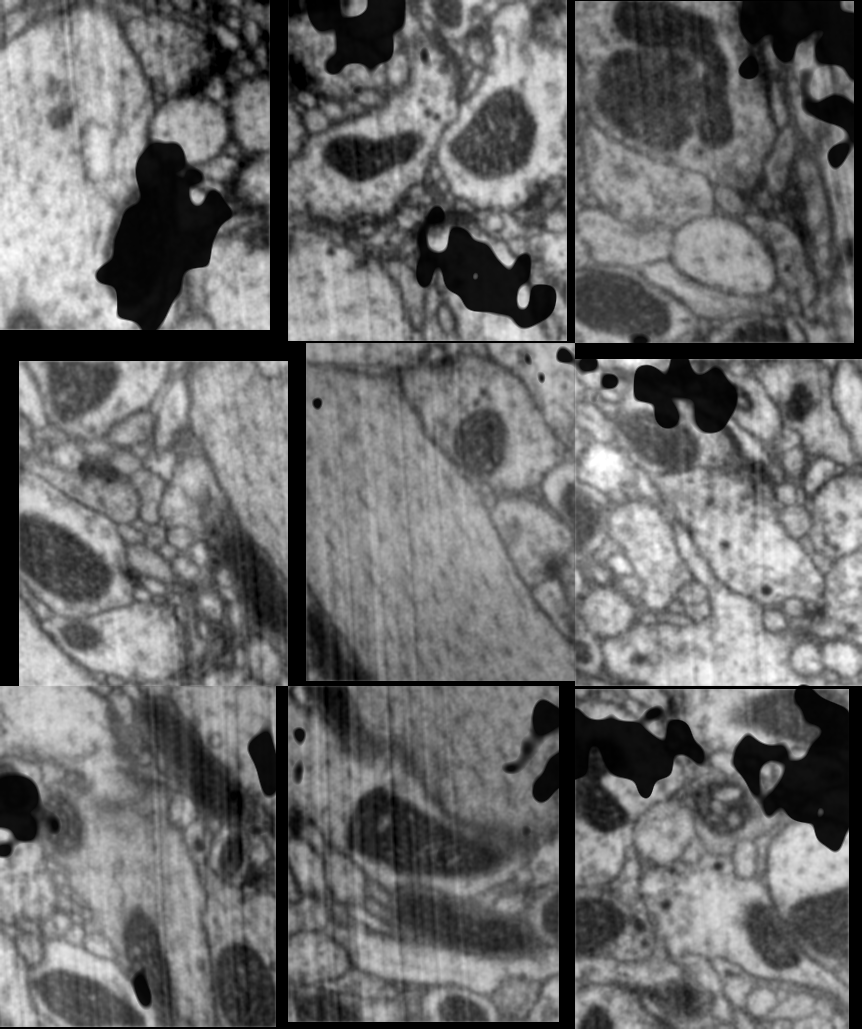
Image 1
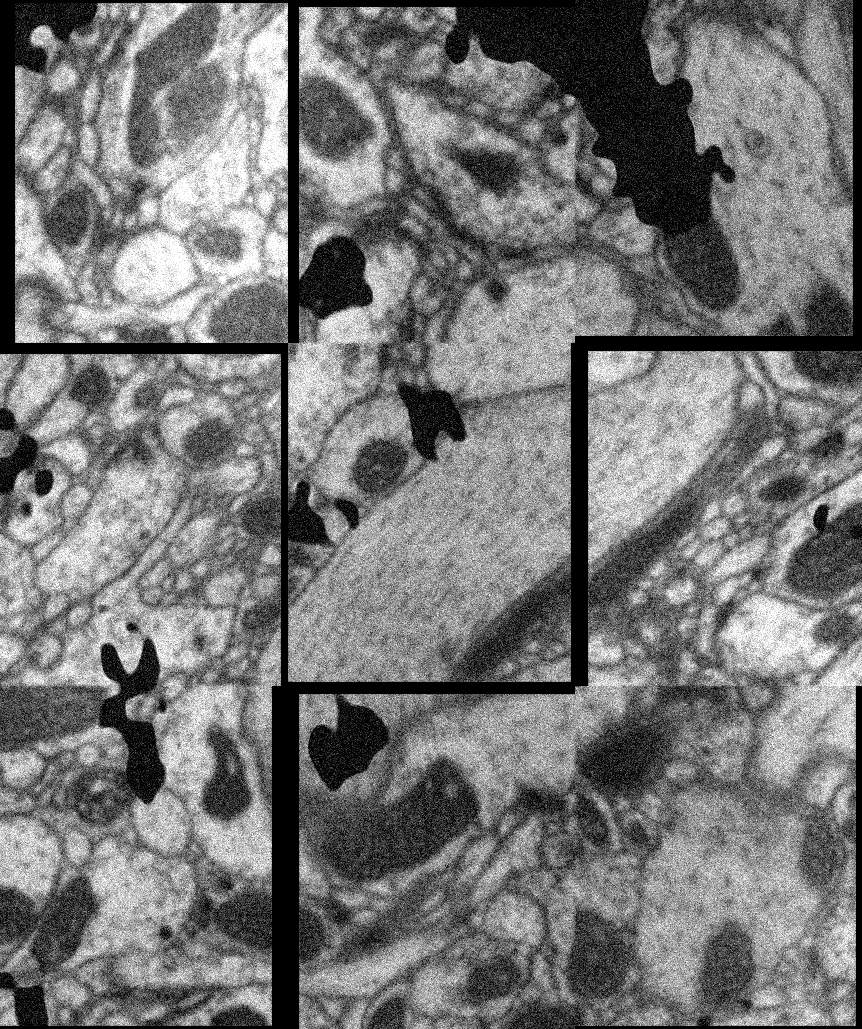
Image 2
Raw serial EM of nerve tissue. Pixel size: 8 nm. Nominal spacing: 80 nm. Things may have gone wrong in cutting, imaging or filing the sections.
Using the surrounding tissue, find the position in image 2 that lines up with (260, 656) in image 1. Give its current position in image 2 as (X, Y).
(610, 637)

